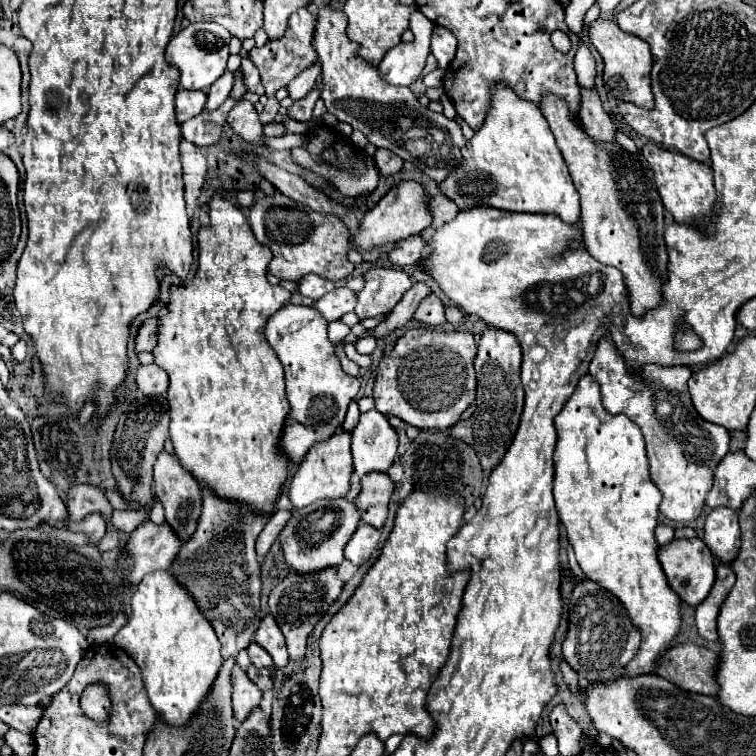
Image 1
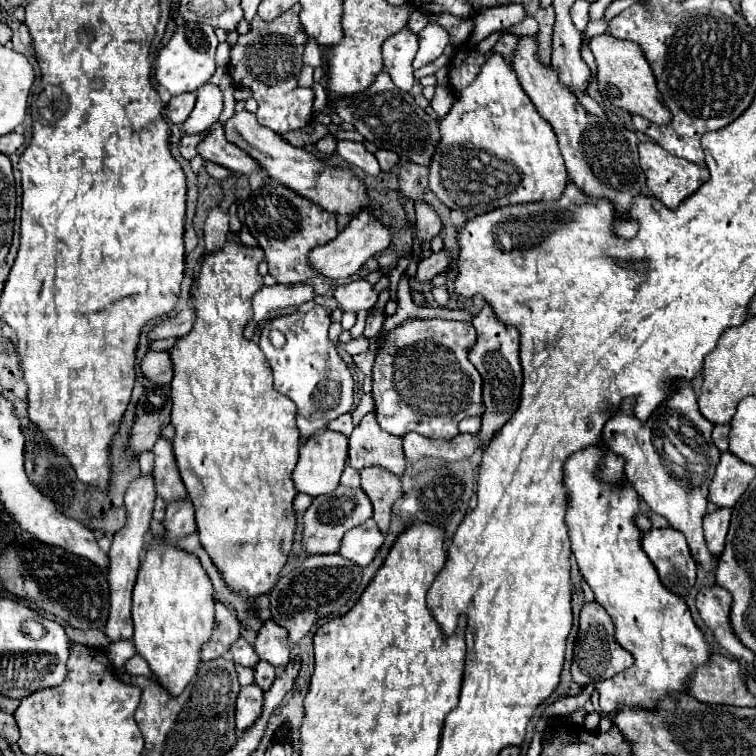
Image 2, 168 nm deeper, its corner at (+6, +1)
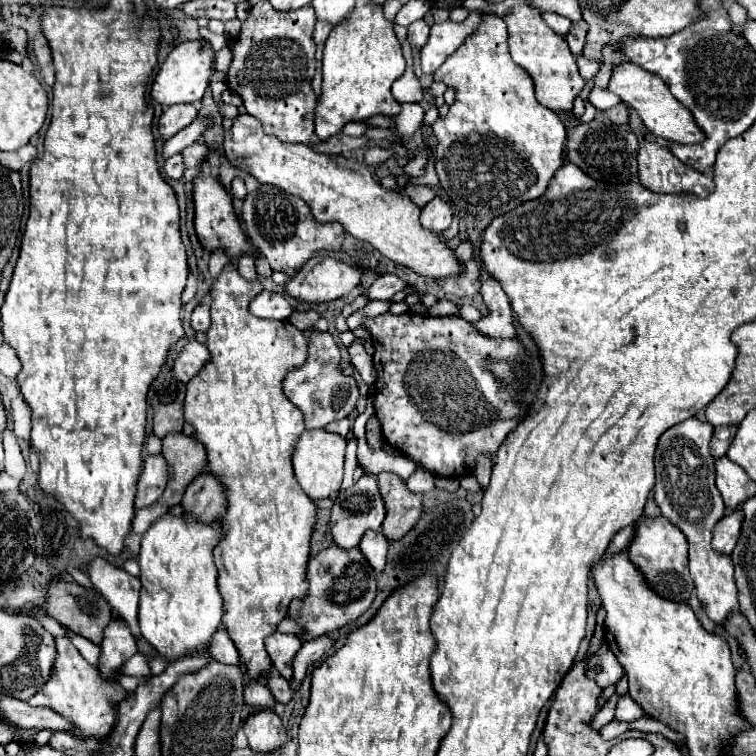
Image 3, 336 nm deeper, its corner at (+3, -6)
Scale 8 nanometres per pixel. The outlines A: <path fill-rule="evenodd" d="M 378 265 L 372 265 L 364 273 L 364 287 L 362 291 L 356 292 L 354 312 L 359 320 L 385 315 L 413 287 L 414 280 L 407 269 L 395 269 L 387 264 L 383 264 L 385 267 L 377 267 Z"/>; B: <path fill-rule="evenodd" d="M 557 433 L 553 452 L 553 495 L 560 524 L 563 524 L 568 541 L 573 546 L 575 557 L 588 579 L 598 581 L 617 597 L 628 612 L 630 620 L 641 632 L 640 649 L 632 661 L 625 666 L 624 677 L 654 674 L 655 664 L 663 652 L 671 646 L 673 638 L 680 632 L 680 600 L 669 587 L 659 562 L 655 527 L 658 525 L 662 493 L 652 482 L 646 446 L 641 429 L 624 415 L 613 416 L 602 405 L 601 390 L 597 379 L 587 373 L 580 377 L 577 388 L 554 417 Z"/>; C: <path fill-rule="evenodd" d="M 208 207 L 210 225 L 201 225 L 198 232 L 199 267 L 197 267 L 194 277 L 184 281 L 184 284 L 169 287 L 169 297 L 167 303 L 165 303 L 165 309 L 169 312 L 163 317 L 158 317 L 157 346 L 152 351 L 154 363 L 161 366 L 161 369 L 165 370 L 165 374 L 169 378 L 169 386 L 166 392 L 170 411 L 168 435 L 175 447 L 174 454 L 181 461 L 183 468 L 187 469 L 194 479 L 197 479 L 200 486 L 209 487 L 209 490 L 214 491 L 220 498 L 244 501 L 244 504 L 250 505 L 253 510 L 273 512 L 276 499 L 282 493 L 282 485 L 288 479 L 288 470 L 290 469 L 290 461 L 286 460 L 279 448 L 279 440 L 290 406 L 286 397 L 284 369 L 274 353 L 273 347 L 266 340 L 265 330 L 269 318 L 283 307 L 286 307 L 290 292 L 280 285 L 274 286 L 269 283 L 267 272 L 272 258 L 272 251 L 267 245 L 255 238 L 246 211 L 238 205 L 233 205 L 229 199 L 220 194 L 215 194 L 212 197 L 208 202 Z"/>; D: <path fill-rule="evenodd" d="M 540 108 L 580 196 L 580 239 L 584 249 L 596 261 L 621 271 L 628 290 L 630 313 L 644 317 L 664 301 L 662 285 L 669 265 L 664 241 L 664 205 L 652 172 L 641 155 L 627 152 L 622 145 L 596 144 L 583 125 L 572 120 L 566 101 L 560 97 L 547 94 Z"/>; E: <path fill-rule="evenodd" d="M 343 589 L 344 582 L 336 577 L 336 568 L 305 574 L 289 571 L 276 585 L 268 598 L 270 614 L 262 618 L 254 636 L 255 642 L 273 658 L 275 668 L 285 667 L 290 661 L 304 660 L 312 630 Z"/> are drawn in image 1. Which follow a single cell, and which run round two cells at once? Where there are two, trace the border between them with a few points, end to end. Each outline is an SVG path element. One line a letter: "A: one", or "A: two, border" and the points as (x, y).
A: one
B: one
C: one
D: one
E: two, border (271, 614), (282, 633), (286, 653), (291, 660)

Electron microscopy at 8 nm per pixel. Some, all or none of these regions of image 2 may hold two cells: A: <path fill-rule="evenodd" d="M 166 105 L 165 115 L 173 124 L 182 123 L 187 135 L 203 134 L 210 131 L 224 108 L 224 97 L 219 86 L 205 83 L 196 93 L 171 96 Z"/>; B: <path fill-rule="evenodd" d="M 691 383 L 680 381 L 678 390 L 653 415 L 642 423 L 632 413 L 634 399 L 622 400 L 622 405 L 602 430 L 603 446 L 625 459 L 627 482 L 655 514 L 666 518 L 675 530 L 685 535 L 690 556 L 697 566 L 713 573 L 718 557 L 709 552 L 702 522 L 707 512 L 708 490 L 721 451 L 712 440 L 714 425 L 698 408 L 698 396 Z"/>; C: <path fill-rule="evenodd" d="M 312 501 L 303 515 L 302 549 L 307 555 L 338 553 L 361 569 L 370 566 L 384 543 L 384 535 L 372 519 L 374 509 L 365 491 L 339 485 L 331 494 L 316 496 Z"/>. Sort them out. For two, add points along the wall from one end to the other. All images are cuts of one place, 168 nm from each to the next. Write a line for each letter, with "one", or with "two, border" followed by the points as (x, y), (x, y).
A: two, border (195, 94), (194, 105), (189, 115), (181, 122)
B: one
C: two, border (371, 519), (351, 527), (344, 534), (338, 553)

